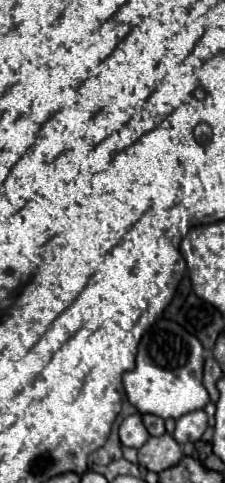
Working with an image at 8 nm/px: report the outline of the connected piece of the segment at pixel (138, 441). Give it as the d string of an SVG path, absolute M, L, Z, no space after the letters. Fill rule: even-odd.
M140 412L124 418L124 422L120 424L120 442L122 442L124 446L140 448L148 438L150 438L150 434L148 434L148 430L144 428L142 414L140 414Z

